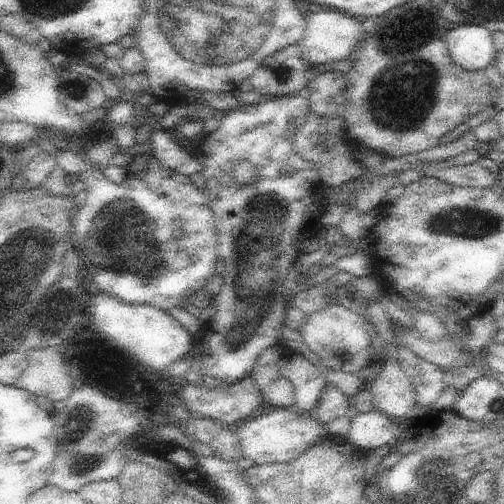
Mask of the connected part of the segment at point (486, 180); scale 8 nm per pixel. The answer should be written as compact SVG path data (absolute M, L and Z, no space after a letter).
M478 161L467 165L453 165L440 168L436 162L423 165L426 176L436 177L438 180L448 182L459 187L484 187L490 188L498 185L493 172L484 168Z

